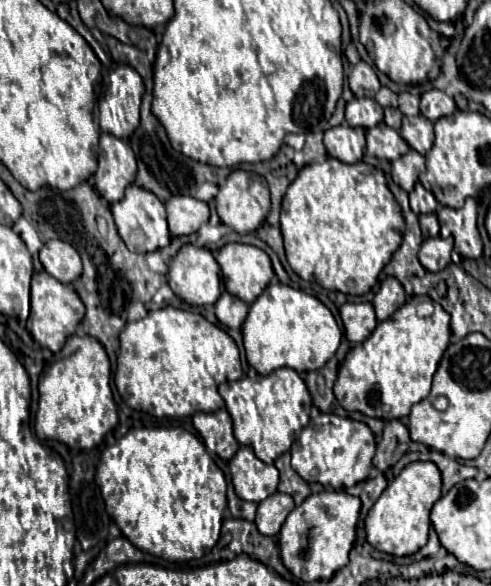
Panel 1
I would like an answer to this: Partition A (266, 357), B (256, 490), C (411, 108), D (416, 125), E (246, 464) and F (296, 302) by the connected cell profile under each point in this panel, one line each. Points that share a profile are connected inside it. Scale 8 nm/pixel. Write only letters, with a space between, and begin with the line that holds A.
A F
B E
C
D

